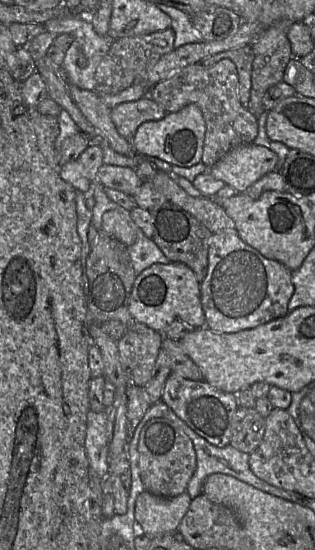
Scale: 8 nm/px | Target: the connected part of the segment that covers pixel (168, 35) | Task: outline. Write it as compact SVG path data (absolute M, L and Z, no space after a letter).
M171 28L147 35L115 39L95 72L97 95L117 94L134 84L138 77L158 58L174 50L175 34Z

